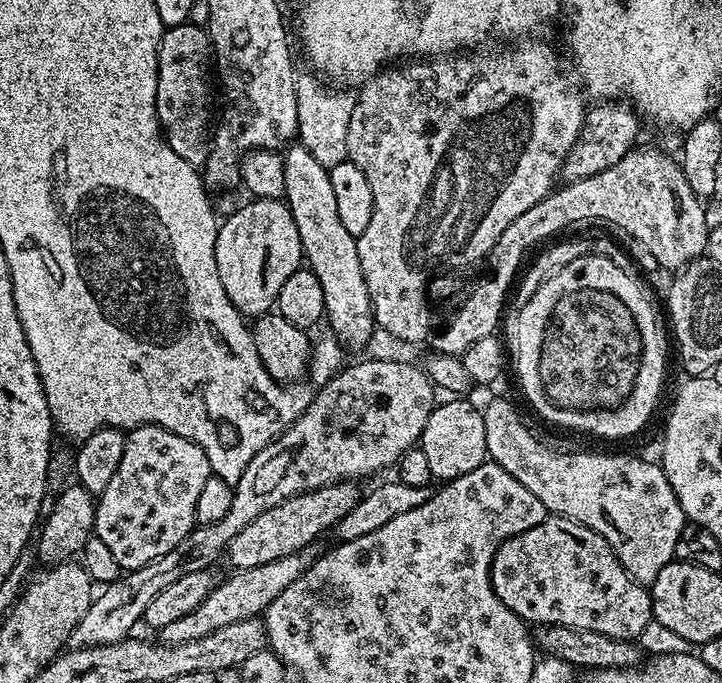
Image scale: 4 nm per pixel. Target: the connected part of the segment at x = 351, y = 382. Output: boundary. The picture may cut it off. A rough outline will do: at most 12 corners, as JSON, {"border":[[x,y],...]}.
{"border":[[349,363],[258,450],[230,510],[103,589],[72,648],[133,635],[159,592],[274,506],[399,465],[423,367]]}

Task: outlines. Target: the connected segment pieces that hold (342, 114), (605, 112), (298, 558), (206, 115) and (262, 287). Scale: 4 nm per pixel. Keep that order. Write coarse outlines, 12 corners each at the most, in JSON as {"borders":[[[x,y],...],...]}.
{"borders":[[[296,77],[298,140],[330,169],[348,159],[351,91]],[[596,102],[564,159],[565,181],[610,170],[637,147],[627,103]],[[316,544],[233,571],[165,644],[255,620],[316,561]],[[200,24],[165,29],[156,113],[197,168],[211,144],[212,43]],[[284,200],[219,225],[226,298],[263,316],[304,260]]]}

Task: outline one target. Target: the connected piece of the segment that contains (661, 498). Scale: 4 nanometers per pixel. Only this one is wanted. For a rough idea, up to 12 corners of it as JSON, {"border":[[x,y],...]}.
{"border":[[508,400],[491,463],[597,532],[634,583],[673,563],[686,517],[659,463],[559,452]]}

